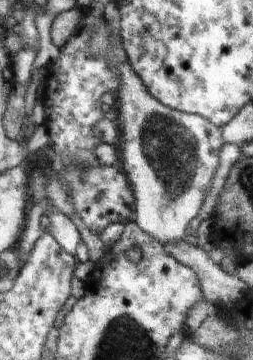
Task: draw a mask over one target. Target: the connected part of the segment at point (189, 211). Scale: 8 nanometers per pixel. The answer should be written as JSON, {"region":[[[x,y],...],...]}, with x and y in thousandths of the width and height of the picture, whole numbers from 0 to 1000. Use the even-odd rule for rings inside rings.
{"region":[[[407,47],[395,72],[360,94],[356,144],[364,156],[395,156],[462,206],[474,239],[455,253],[455,292],[466,328],[458,333],[478,400],[478,439],[466,464],[494,481],[522,514],[530,542],[530,617],[601,661],[644,681],[660,672],[723,667],[743,647],[743,628],[791,589],[814,558],[818,533],[838,531],[846,492],[866,469],[866,428],[881,408],[877,358],[822,339],[798,319],[743,317],[644,292],[577,244],[565,222],[534,203],[506,167],[482,114],[455,92],[447,69]]]}

